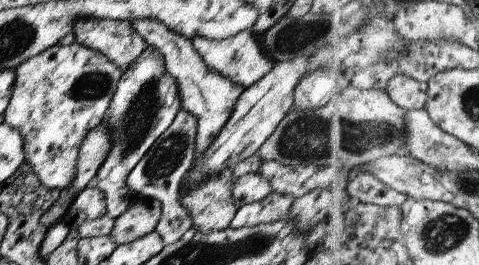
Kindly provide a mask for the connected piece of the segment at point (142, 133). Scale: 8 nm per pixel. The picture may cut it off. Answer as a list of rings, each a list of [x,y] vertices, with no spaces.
[[[146,45],[145,49],[139,52],[139,55],[131,61],[127,69],[120,75],[115,93],[111,96],[110,104],[108,105],[105,121],[103,121],[112,129],[112,144],[93,181],[96,183],[98,190],[104,195],[106,214],[111,219],[121,215],[130,205],[136,202],[135,198],[138,195],[136,192],[130,191],[125,178],[141,157],[147,153],[147,149],[151,147],[153,141],[169,127],[175,114],[179,111],[179,102],[180,99],[174,79],[167,73],[162,55],[153,47]]]

